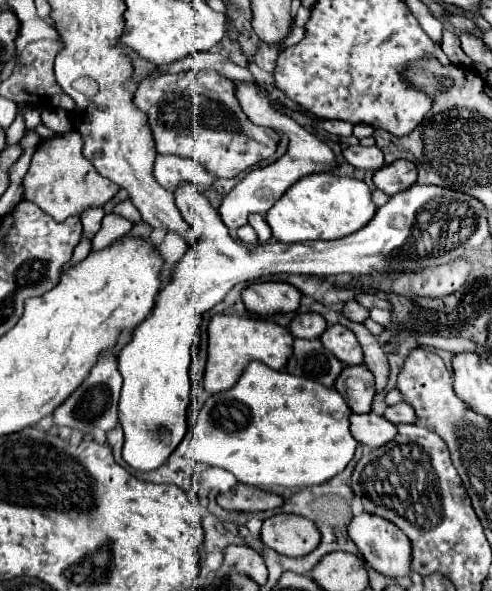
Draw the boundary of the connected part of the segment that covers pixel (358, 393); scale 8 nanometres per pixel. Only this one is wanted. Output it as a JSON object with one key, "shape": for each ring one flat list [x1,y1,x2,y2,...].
{"shape":[[345,365,335,389,343,395,353,413,369,413,375,397,373,373,365,365]]}

